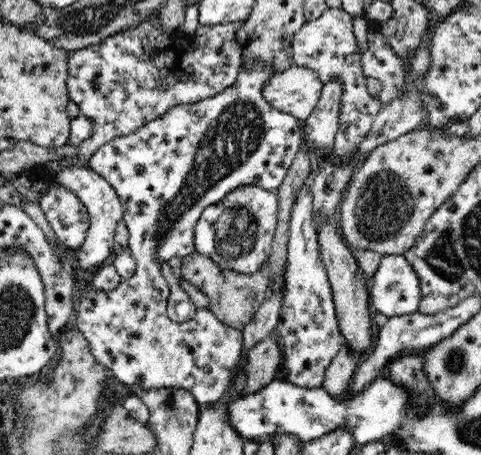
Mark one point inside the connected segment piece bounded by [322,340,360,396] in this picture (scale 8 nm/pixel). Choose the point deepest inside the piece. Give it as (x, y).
(338, 376)

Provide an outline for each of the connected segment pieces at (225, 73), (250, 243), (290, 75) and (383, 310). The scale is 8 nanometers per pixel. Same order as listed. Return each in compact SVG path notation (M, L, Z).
M158 16L144 22L130 31L115 34L100 45L70 51L68 56L69 80L67 93L69 100L79 106L81 114L93 126L92 136L77 148L76 155L64 160L48 161L49 172L60 172L64 168L76 168L79 161L90 161L100 148L108 145L114 138L134 134L144 124L166 114L174 106L194 104L216 96L222 90L235 86L241 74L240 49L236 45L236 30L240 23L225 23L212 27L198 26L194 36L185 36L180 30L164 33L158 26Z
M242 185L231 190L220 202L212 203L197 220L195 250L207 256L224 271L254 274L266 265L277 225L276 191Z
M292 66L282 73L273 74L262 86L262 98L276 110L295 116L302 121L312 114L323 88L320 78L309 68Z
M381 255L379 267L371 277L369 301L374 313L391 317L418 311L420 284L412 265L404 255Z

